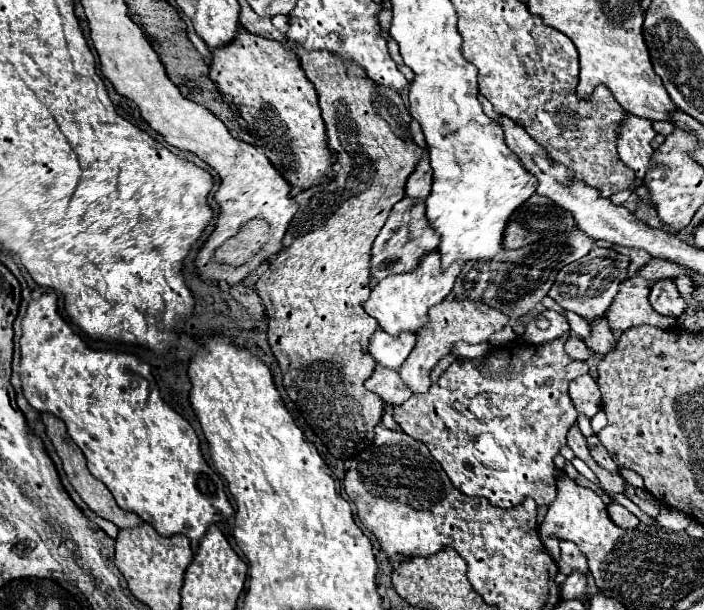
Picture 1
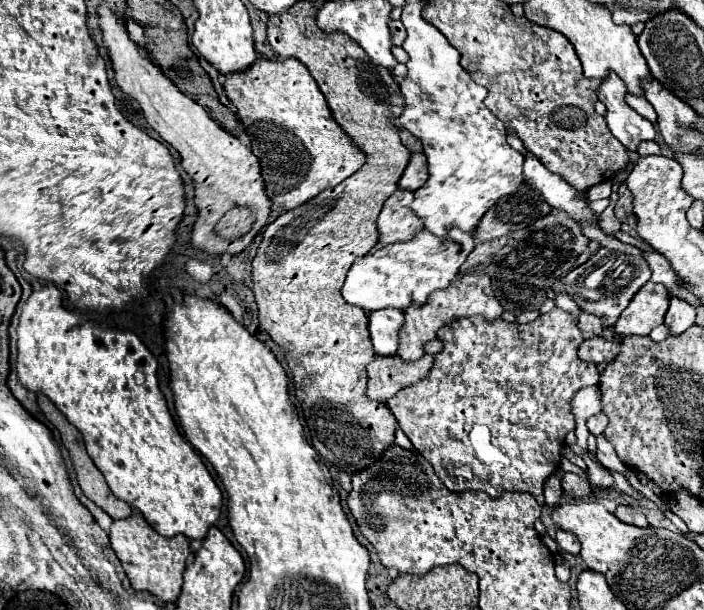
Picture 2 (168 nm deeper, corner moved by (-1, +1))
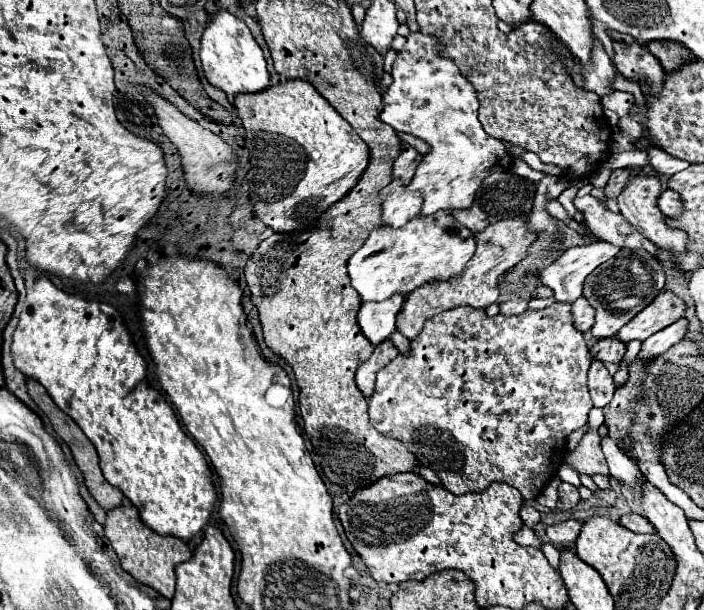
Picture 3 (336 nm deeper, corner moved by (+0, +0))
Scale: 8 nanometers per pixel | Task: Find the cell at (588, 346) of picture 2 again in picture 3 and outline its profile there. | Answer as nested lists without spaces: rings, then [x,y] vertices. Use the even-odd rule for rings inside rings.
[[[615,337],[609,339],[599,339],[593,347],[591,347],[591,357],[599,359],[603,363],[619,363],[623,359],[625,353],[625,343],[621,343]]]

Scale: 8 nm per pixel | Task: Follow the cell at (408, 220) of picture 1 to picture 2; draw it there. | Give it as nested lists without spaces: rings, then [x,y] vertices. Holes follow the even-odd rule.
[[[396,190],[386,202],[378,216],[378,234],[380,240],[376,248],[384,248],[392,242],[412,240],[414,234],[424,230],[422,220],[418,220],[416,212],[410,208],[414,194],[408,190]]]

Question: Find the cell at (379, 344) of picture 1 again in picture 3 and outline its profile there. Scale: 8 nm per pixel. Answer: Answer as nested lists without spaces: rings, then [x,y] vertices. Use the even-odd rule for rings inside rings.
[[[397,293],[397,297],[389,297],[389,301],[381,303],[361,303],[361,309],[357,311],[357,323],[363,331],[363,335],[373,343],[379,345],[381,341],[389,339],[395,331],[395,317],[403,305],[405,297]]]

